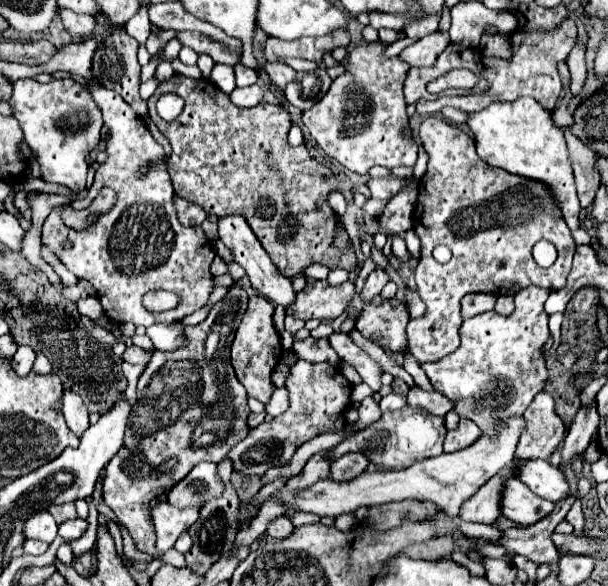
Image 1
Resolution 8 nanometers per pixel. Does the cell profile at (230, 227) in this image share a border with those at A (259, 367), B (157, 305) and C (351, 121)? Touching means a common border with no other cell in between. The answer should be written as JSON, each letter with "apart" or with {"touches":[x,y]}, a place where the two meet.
{"A":{"touches":[267,298]},"B":"apart","C":"apart"}

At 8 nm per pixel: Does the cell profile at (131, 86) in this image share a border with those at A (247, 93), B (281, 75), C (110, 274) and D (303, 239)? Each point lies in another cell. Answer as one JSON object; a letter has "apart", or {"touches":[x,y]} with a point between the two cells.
{"A":"apart","B":"apart","C":{"touches":[124,101]},"D":{"touches":[147,109]}}

